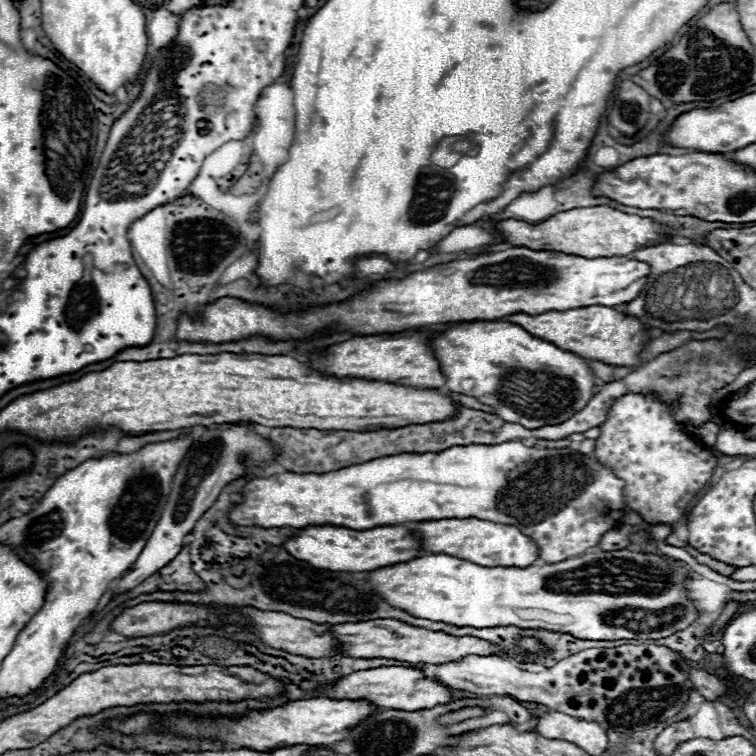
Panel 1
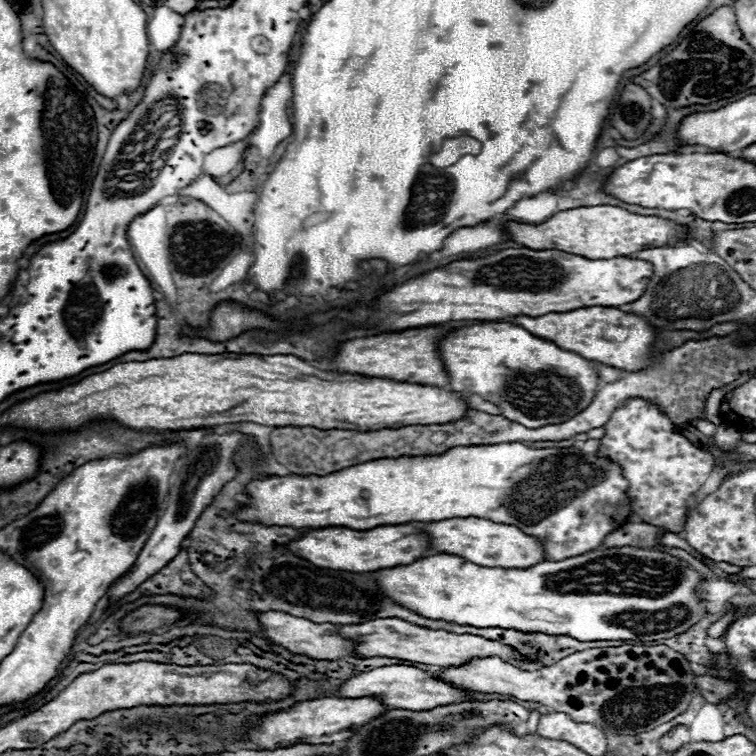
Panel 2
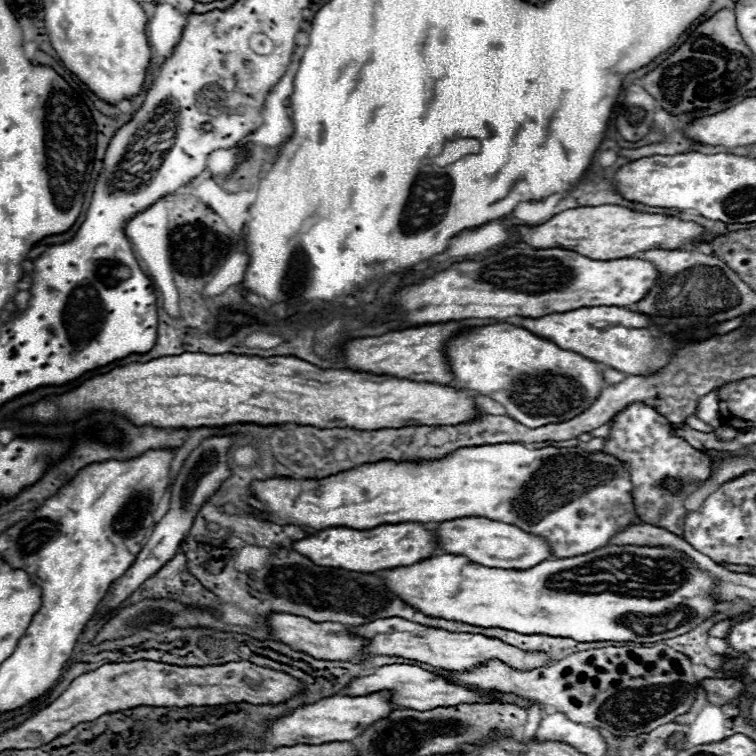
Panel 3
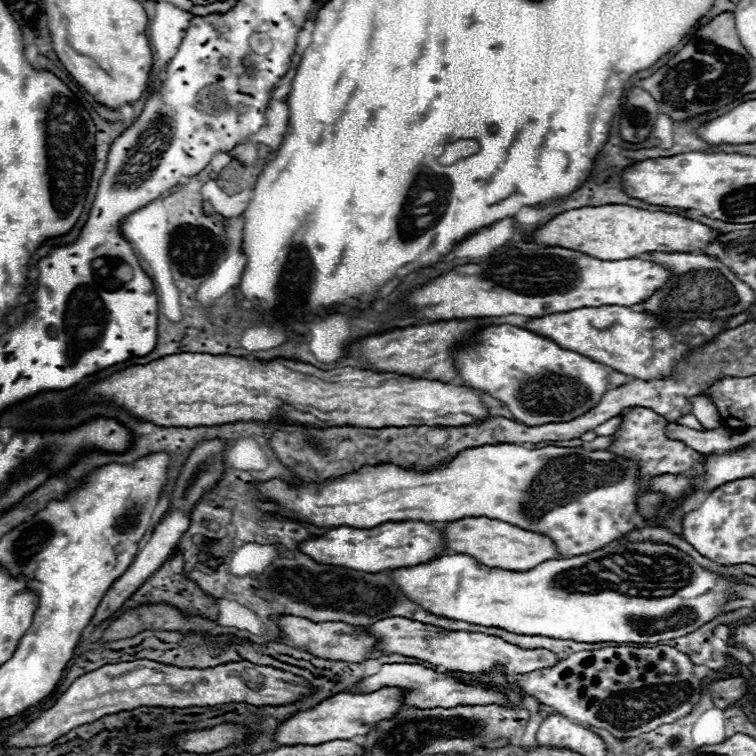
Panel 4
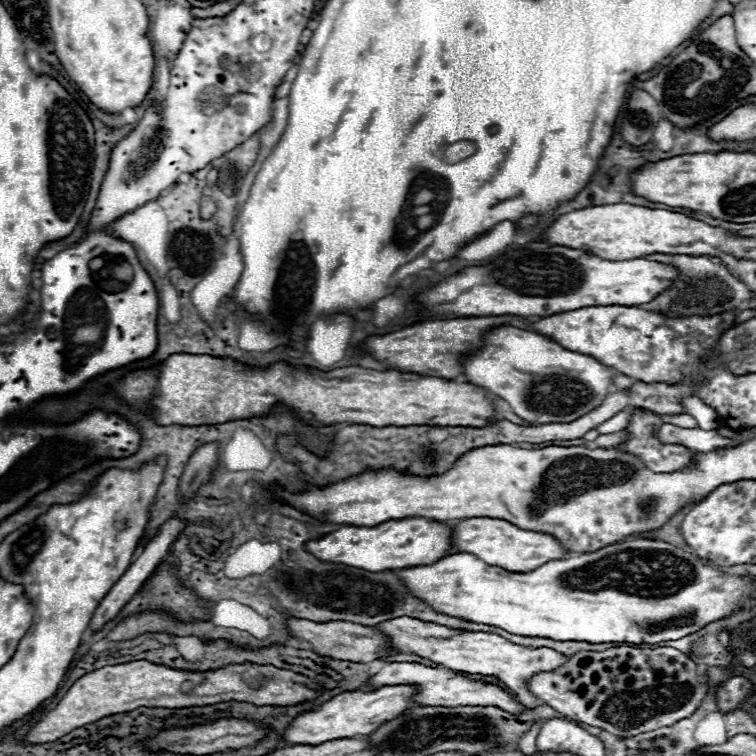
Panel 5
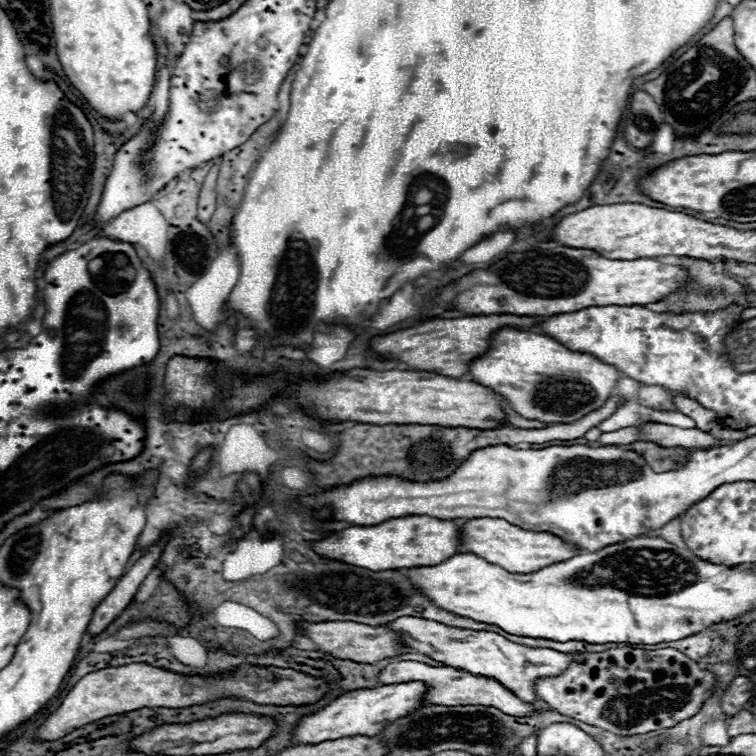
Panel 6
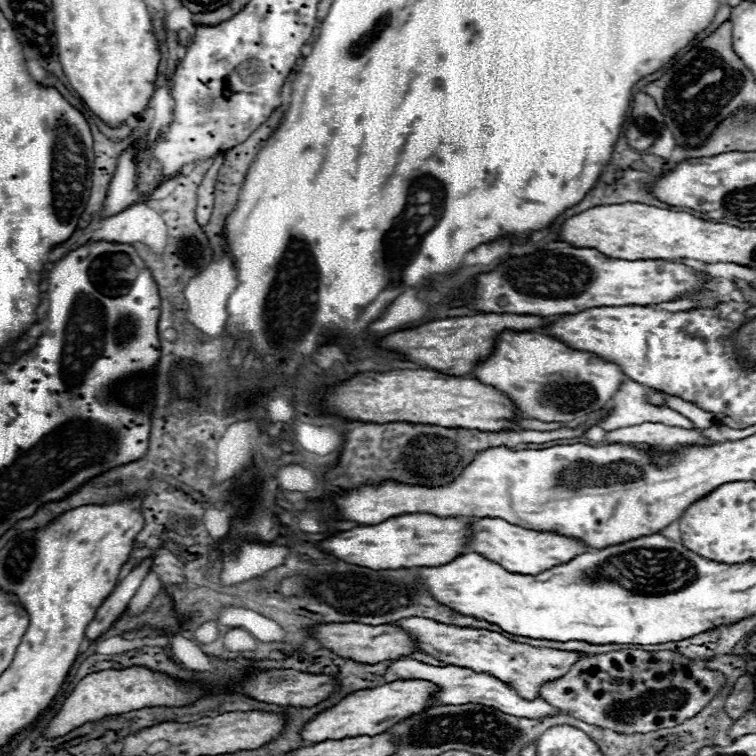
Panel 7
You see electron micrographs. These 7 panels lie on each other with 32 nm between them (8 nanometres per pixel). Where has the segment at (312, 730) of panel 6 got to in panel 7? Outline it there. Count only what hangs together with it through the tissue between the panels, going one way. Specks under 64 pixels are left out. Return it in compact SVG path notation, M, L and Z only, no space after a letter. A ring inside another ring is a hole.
M400 680L392 684L384 684L378 688L368 690L356 690L348 696L344 696L334 706L326 708L312 720L308 720L300 732L304 742L316 744L324 740L336 740L336 738L352 738L352 734L380 734L392 722L400 722L400 718L408 718L408 714L418 714L420 710L426 710L430 706L436 706L432 702L432 692L436 686L424 680Z

